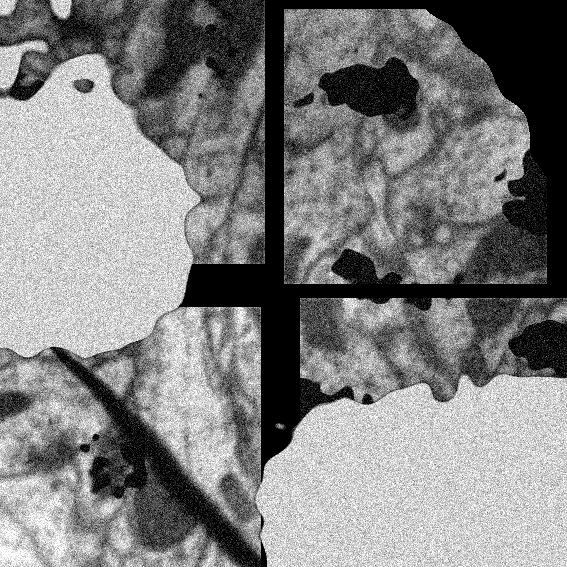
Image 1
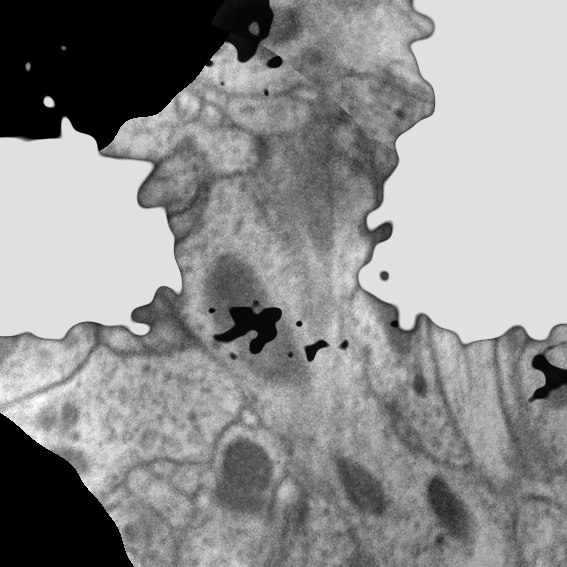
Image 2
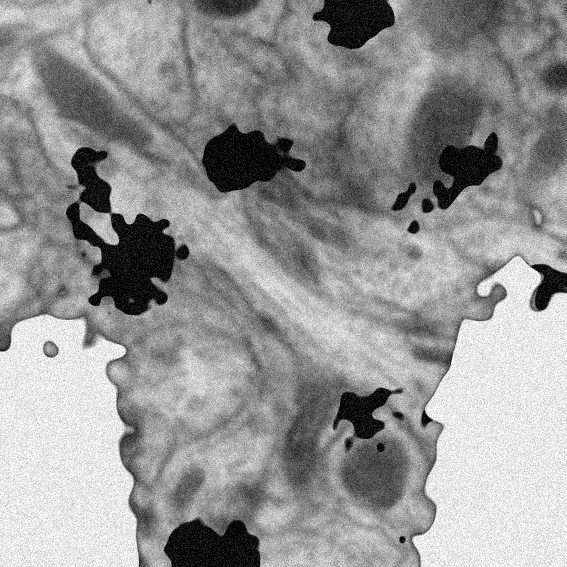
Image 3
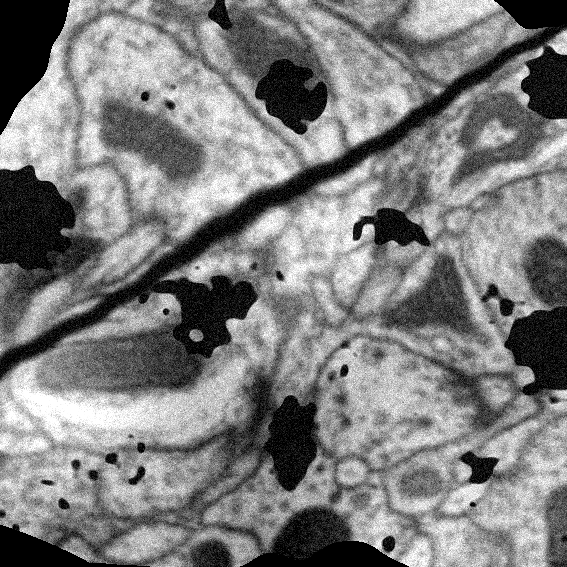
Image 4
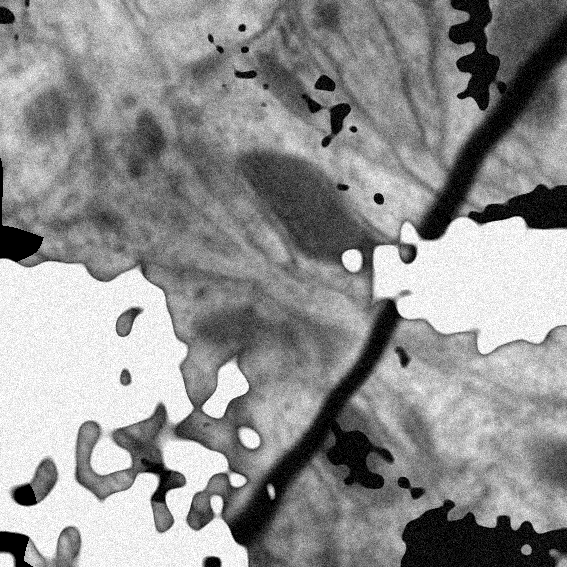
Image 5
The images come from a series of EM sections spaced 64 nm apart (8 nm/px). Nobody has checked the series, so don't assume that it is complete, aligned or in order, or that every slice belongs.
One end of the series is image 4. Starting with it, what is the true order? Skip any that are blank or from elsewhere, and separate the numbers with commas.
4, 3, 1, 5, 2

